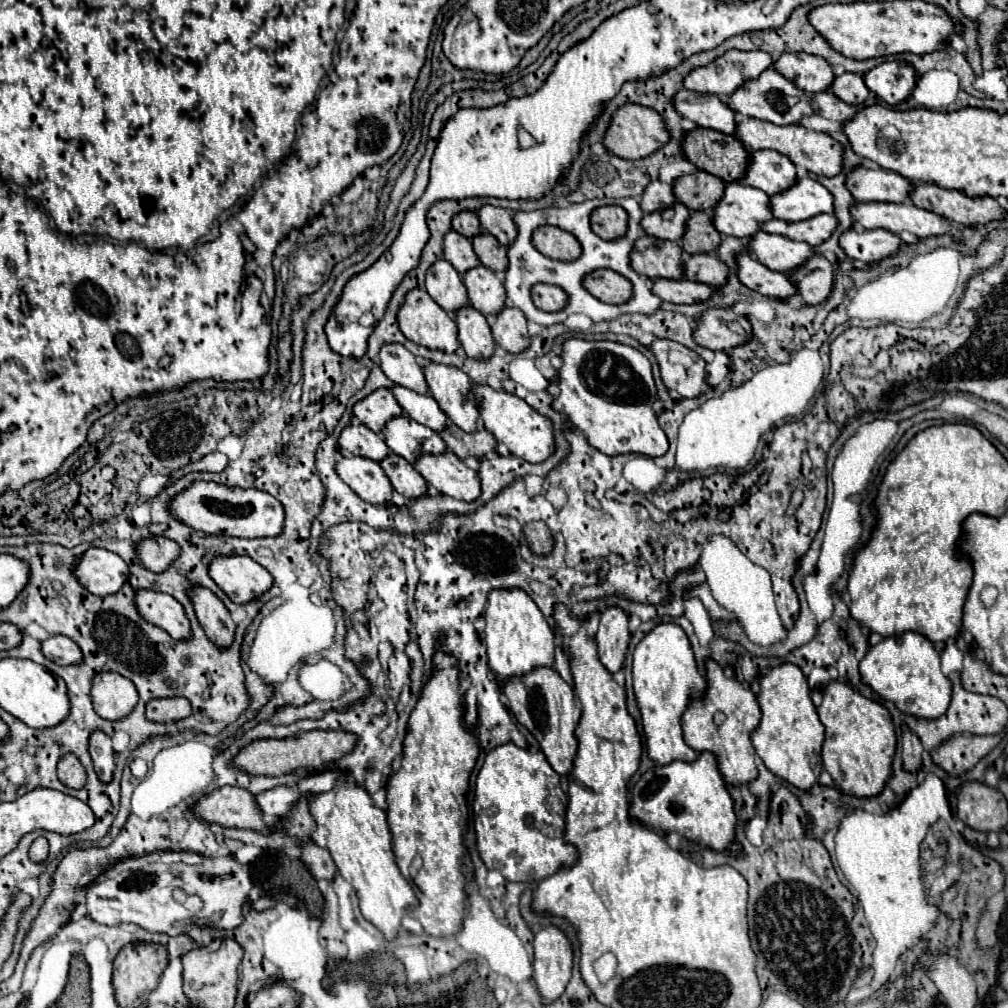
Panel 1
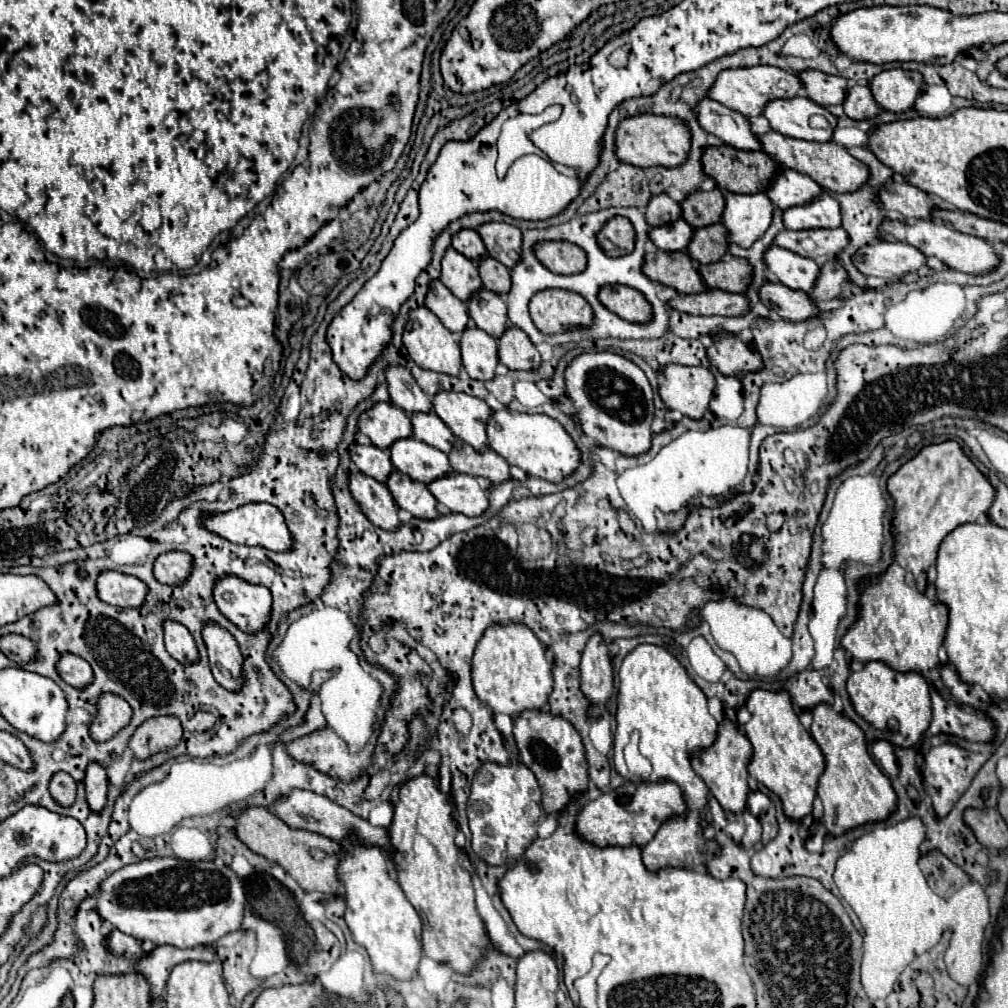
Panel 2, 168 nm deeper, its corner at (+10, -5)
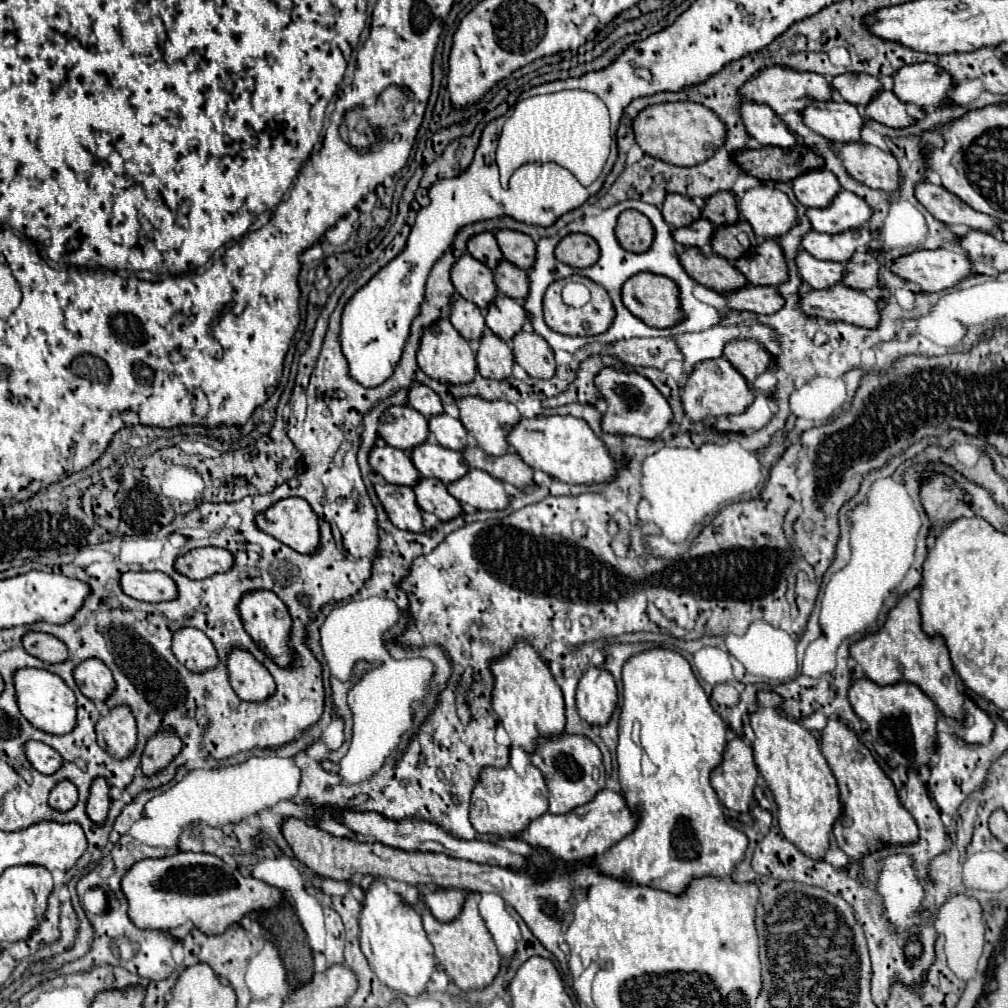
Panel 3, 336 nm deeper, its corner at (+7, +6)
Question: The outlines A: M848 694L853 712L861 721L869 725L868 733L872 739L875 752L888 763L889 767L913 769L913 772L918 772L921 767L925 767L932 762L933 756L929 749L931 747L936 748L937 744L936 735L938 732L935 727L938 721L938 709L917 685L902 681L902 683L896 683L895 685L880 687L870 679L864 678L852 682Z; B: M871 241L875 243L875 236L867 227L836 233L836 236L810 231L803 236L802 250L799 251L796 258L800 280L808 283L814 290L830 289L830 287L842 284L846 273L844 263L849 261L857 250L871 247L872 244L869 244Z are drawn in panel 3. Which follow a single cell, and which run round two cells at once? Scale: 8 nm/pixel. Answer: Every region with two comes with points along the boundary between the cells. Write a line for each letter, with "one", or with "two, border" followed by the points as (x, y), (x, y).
A: one
B: two, border (802, 250), (809, 252), (817, 258), (835, 260), (843, 264)

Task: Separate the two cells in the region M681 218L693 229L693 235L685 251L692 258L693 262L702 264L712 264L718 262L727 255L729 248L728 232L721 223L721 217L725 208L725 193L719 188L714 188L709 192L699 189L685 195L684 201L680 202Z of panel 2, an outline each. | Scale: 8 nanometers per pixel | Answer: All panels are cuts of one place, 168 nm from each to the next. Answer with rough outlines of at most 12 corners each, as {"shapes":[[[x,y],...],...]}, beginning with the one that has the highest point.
{"shapes":[[[717,187],[685,195],[681,218],[692,229],[721,221],[725,193]],[[721,221],[693,229],[685,251],[693,262],[712,264],[727,255]]]}

